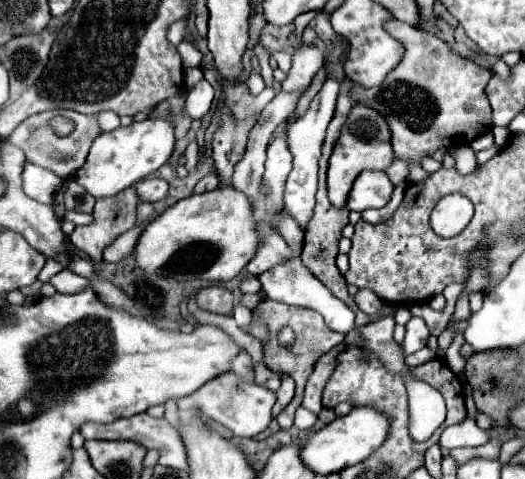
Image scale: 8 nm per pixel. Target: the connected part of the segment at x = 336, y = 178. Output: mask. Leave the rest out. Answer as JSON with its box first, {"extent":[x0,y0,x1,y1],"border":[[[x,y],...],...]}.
{"extent":[326,105,394,207],"border":[[[354,105],[348,119],[344,121],[344,125],[340,129],[340,137],[338,137],[332,157],[328,161],[328,179],[326,181],[328,181],[328,197],[330,197],[332,205],[344,207],[354,179],[364,169],[384,171],[392,163],[392,159],[394,159],[394,151],[390,145],[390,131],[388,131],[384,117],[380,117],[380,113],[376,113],[374,109],[368,109],[364,105]]]}

